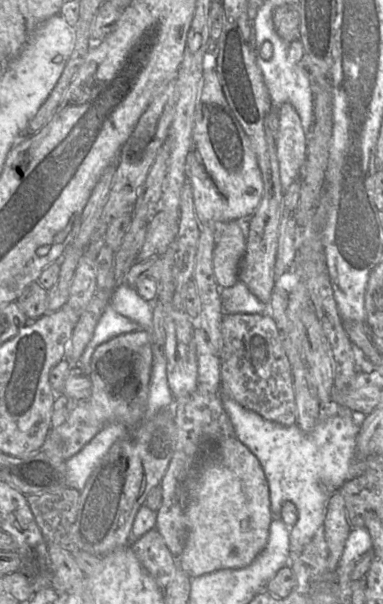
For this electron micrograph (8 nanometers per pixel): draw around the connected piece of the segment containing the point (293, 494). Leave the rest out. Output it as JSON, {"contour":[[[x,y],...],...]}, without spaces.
{"contour":[[[220,387],[219,395],[235,431],[235,436],[257,457],[263,468],[269,488],[270,509],[272,517],[279,517],[282,504],[291,501],[297,509],[298,519],[289,530],[290,561],[300,557],[305,546],[309,544],[318,531],[323,528],[327,502],[331,493],[339,490],[346,482],[361,475],[367,468],[367,461],[354,460],[356,439],[367,415],[339,406],[321,406],[320,420],[311,432],[302,431],[297,423],[284,426],[264,419],[258,413],[245,408],[226,396]]]}

